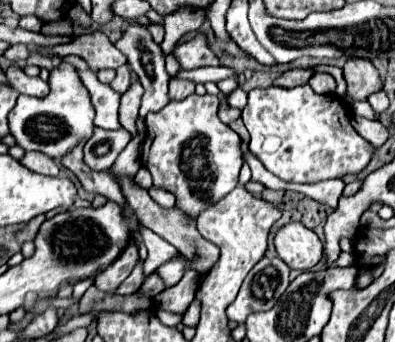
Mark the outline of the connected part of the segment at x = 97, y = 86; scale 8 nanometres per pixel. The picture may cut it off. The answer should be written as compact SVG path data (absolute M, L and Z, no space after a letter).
M68 56L64 60L76 68L82 84L86 86L86 90L90 94L90 102L92 102L92 106L96 110L94 126L104 128L104 130L118 130L120 128L120 122L118 122L120 94L116 94L108 84L98 82L94 72L78 56Z

